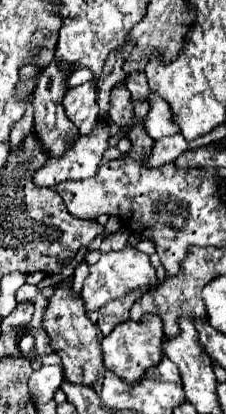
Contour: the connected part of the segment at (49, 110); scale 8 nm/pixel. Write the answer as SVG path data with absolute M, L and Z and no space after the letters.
M54 62L44 69L27 64L24 68L20 69L19 76L21 81L35 80L36 86L34 86L34 92L30 94L30 102L34 106L34 128L36 128L40 140L44 142L44 146L48 148L48 154L50 156L62 156L74 144L74 140L80 136L78 128L68 120L68 116L64 112L64 106L62 106L62 98L66 94L68 72L58 70L58 66Z

